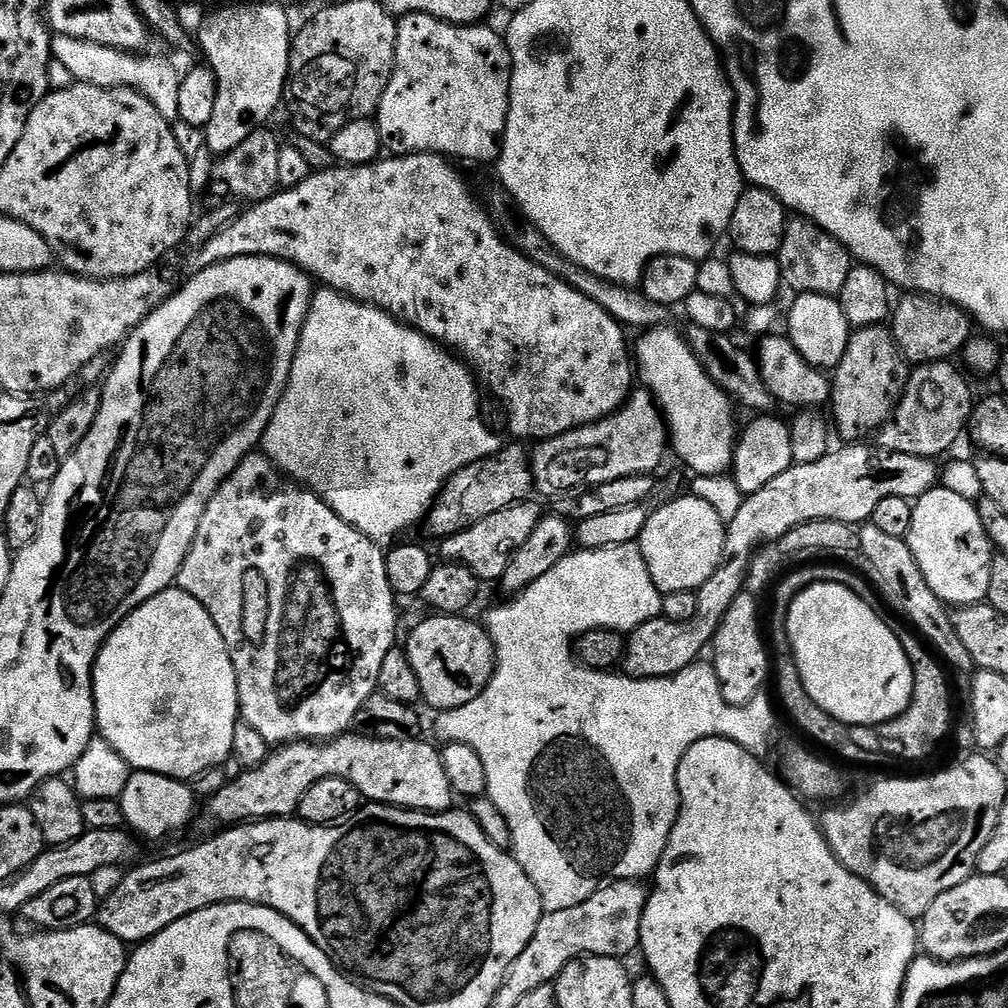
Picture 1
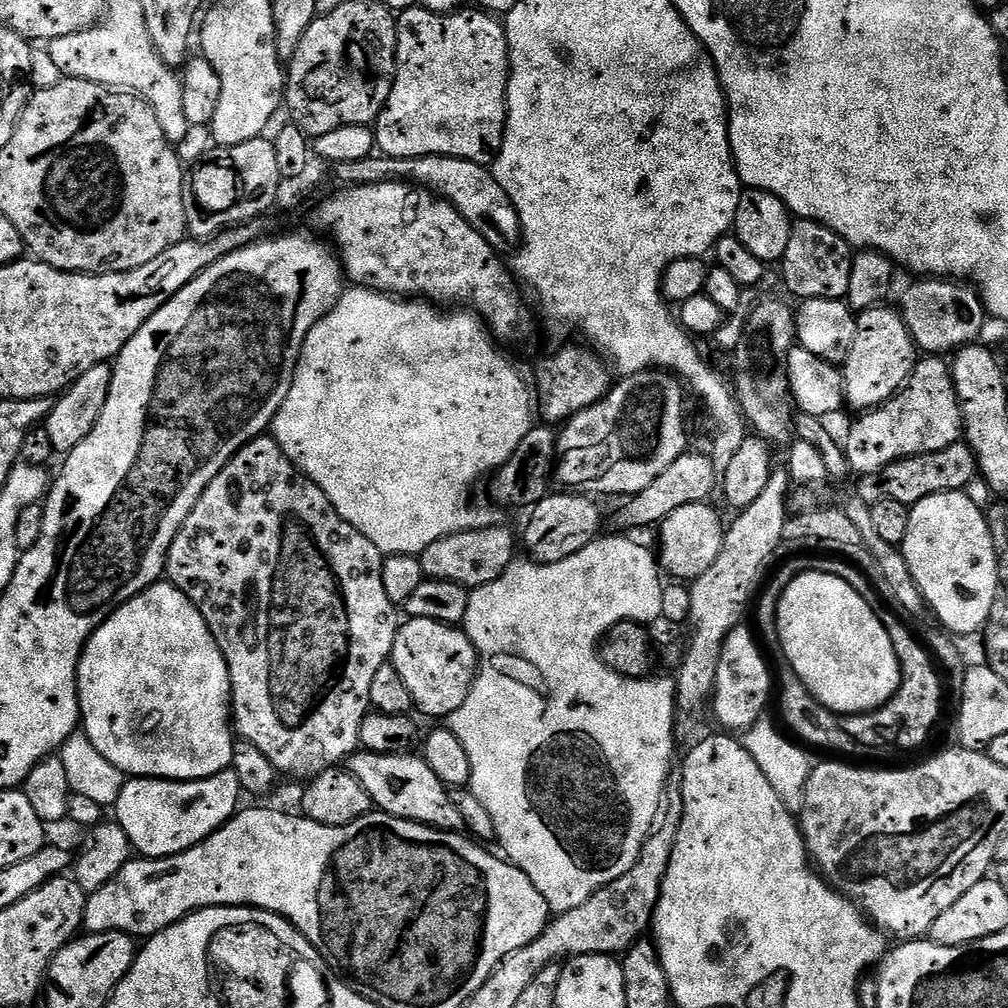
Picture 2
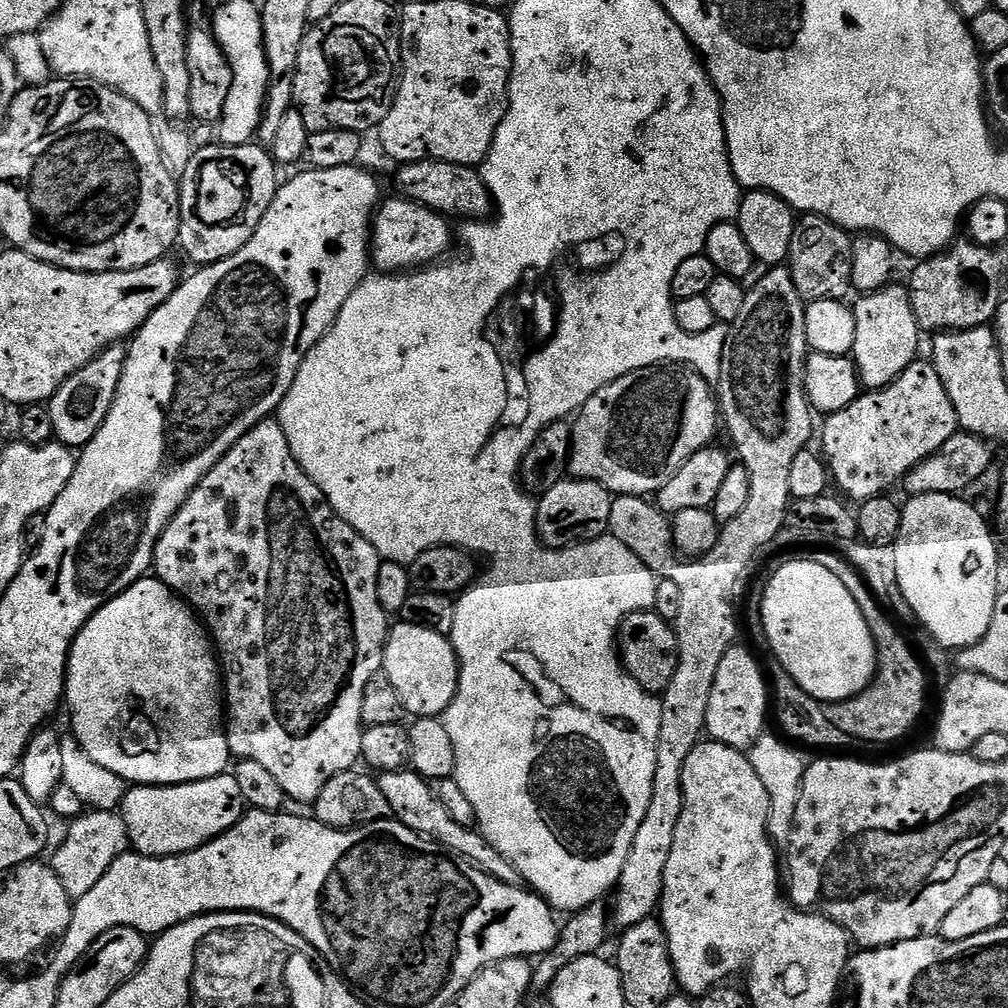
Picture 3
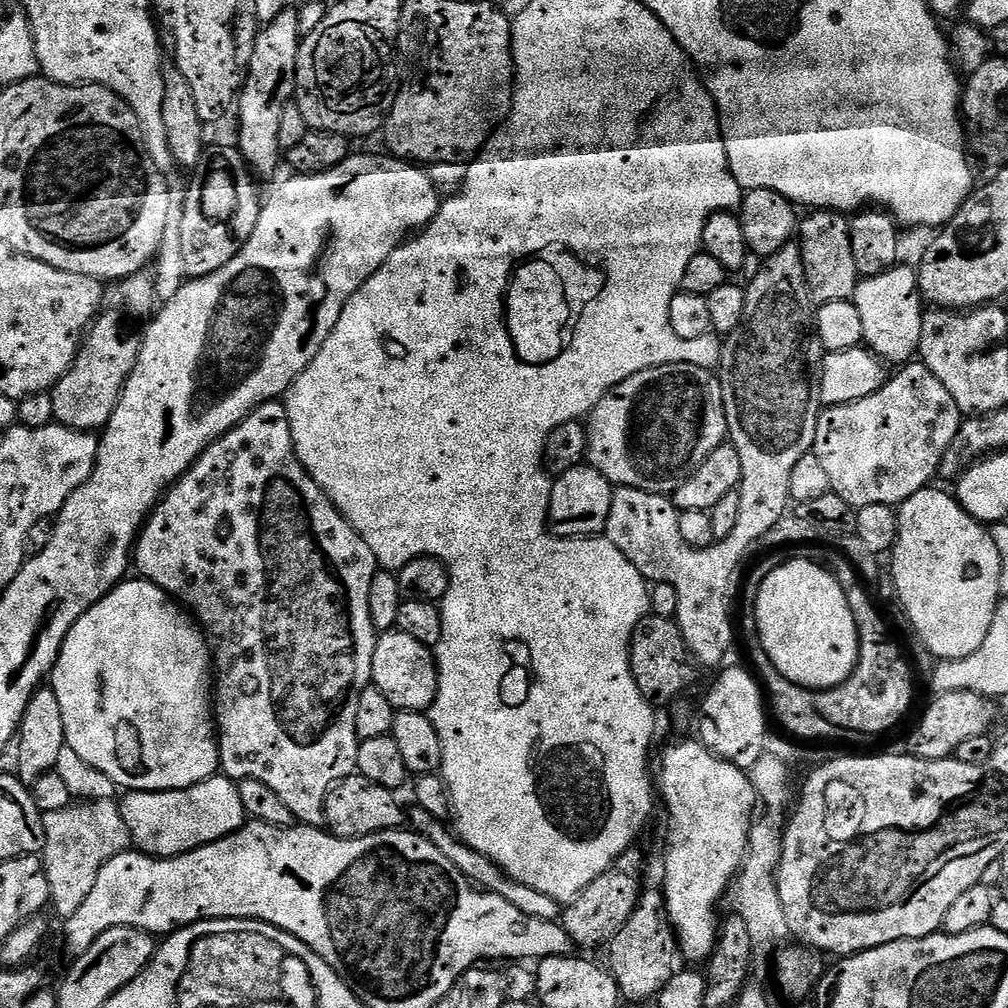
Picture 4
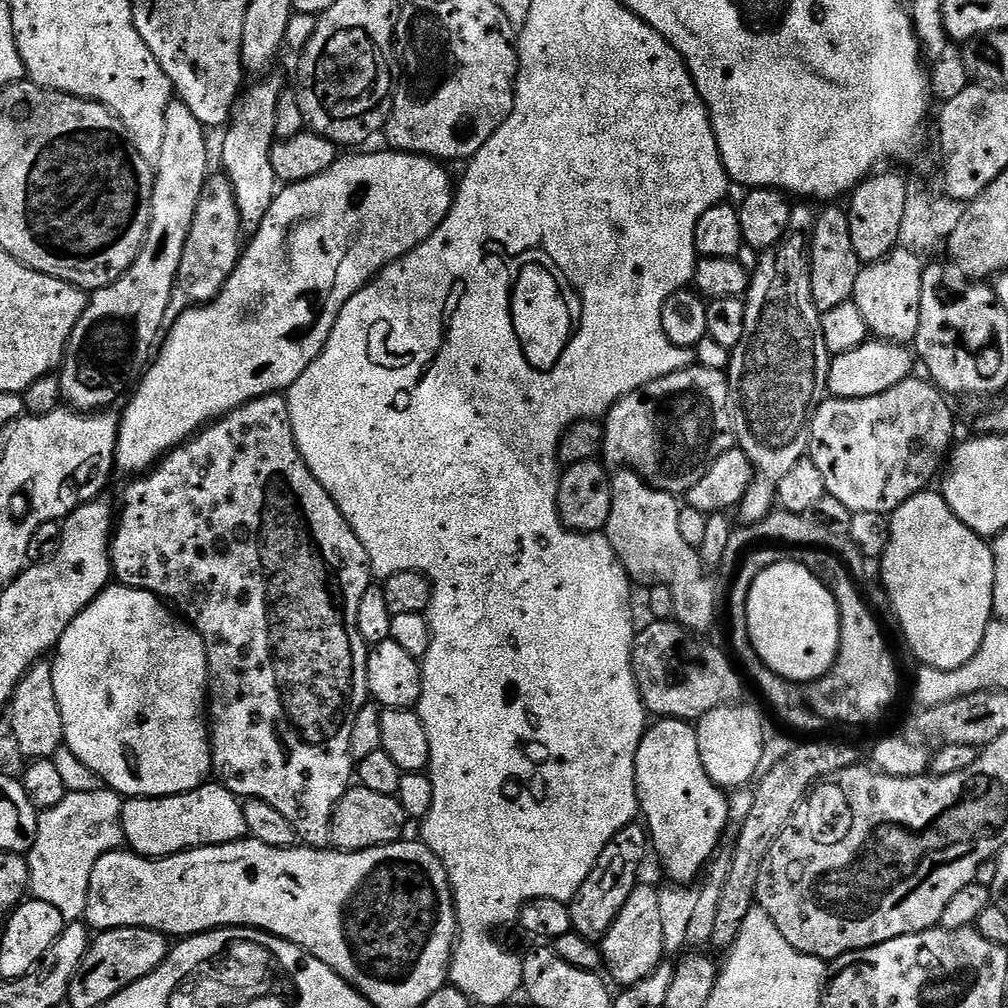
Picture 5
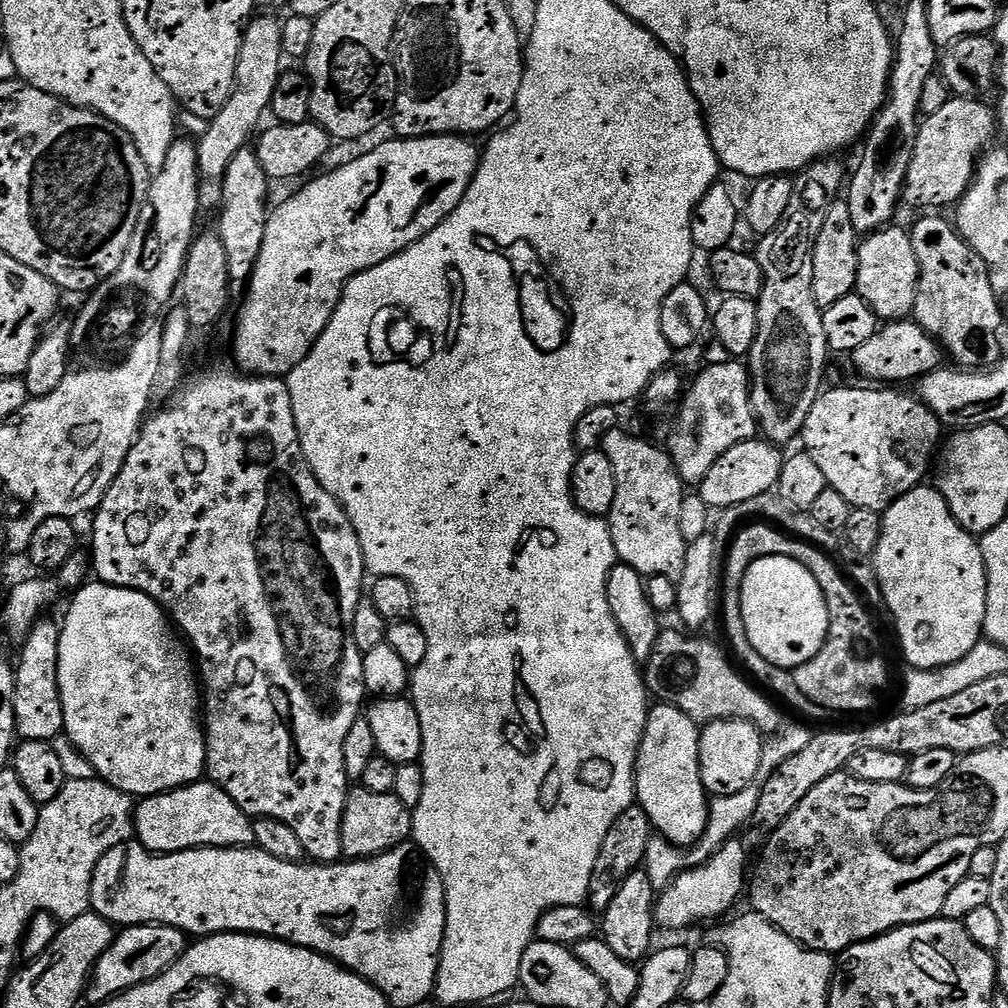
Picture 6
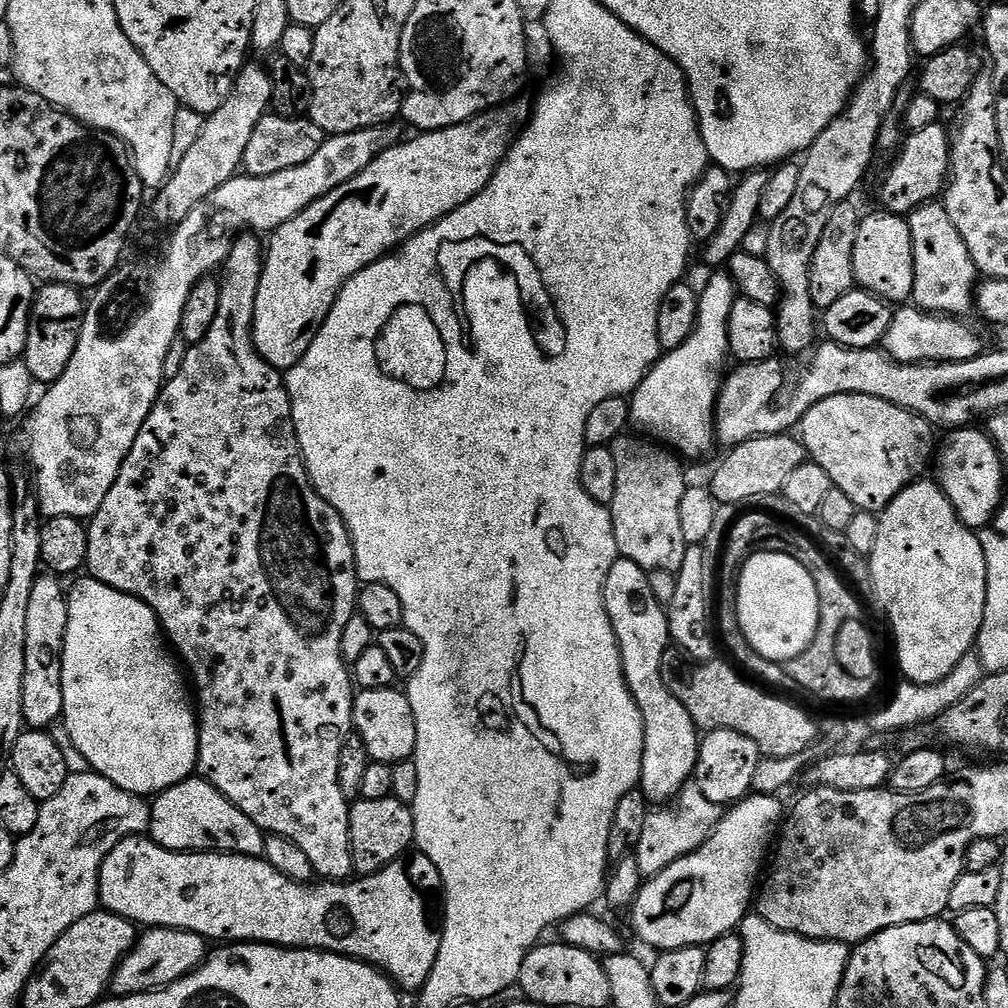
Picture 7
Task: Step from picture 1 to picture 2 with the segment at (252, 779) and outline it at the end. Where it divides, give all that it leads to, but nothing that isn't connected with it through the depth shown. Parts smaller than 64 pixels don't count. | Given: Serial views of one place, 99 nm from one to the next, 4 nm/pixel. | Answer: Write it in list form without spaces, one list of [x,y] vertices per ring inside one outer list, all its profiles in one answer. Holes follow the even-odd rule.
[[[357,750],[346,761],[347,771],[370,794],[373,805],[379,811],[394,818],[413,820],[419,824],[428,824],[439,832],[460,832],[464,828],[462,814],[454,806],[452,793],[440,781],[438,774],[426,766],[423,755],[412,756],[408,752],[366,752]]]

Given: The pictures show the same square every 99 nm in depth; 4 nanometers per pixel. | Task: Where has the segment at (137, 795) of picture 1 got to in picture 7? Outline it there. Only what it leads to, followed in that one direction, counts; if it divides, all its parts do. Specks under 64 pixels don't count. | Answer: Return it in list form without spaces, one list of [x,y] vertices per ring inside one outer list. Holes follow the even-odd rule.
[[[189,778],[165,792],[159,793],[151,801],[152,823],[150,839],[171,852],[222,852],[233,856],[263,857],[265,833],[238,806],[234,806],[213,786],[199,778]]]

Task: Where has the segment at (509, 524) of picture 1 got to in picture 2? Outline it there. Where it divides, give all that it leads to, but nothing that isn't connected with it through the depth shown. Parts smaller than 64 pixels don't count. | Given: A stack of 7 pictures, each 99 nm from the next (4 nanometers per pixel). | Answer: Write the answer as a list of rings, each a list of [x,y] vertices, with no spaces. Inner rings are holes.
[[[503,526],[479,528],[450,534],[446,538],[438,538],[438,542],[423,545],[419,549],[418,559],[427,579],[453,580],[455,584],[471,590],[497,580],[514,562],[516,548],[518,552],[518,536],[510,529]]]

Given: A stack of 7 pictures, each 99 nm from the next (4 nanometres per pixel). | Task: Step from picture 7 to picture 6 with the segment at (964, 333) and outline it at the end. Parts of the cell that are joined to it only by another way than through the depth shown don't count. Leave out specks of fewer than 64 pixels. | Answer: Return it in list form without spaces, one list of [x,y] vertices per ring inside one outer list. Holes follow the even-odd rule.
[[[911,319],[897,320],[895,322],[888,322],[877,331],[876,335],[870,338],[870,342],[862,342],[862,346],[858,346],[856,352],[851,353],[850,360],[852,364],[864,376],[869,376],[869,381],[883,382],[888,386],[900,386],[903,380],[912,380],[912,382],[919,381],[921,376],[930,374],[941,367],[942,349],[935,340],[932,339],[928,333],[923,332],[920,325],[913,322]]]

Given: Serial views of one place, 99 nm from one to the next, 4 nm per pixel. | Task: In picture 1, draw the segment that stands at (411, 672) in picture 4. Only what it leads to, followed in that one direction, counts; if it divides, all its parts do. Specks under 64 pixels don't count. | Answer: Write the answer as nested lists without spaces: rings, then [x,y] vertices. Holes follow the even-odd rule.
[[[432,614],[429,617],[409,634],[406,643],[410,666],[414,666],[414,674],[418,674],[423,703],[435,710],[466,706],[466,702],[474,702],[474,698],[482,694],[497,667],[494,641],[483,627],[480,629],[474,621],[464,620],[468,618],[463,615]]]

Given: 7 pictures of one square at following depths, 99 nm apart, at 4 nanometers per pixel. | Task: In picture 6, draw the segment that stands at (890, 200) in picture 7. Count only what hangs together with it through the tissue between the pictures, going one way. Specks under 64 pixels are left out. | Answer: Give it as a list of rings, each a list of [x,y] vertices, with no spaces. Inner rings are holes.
[[[950,98],[938,114],[927,117],[920,125],[920,133],[916,136],[916,146],[912,155],[908,178],[904,183],[904,194],[902,197],[905,205],[912,208],[924,208],[920,210],[944,210],[949,206],[960,203],[960,199],[967,194],[968,188],[976,179],[978,161],[986,152],[993,147],[992,139],[998,131],[998,116],[984,104],[972,100],[976,98]]]

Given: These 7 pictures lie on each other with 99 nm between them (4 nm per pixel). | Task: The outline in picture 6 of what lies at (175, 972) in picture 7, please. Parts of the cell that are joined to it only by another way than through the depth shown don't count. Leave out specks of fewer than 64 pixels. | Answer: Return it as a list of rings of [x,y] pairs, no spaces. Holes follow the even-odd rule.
[[[134,924],[115,933],[112,945],[98,958],[86,989],[87,1003],[103,1006],[108,1000],[129,992],[139,984],[150,982],[178,962],[190,943],[189,937],[178,928],[165,924]]]

